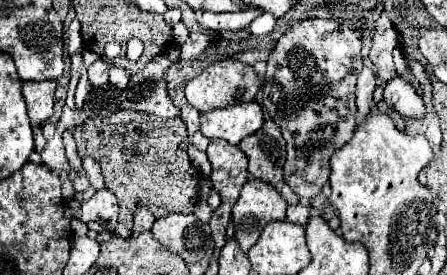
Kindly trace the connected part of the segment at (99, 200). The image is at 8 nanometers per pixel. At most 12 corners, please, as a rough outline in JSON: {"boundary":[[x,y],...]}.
{"boundary":[[107,188],[81,202],[77,220],[115,234],[117,198]]}

